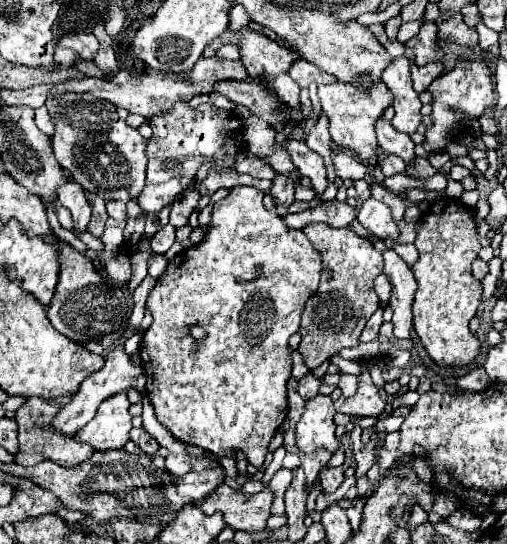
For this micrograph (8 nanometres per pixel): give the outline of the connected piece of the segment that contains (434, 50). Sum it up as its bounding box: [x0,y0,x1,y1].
[408,21,444,67]

